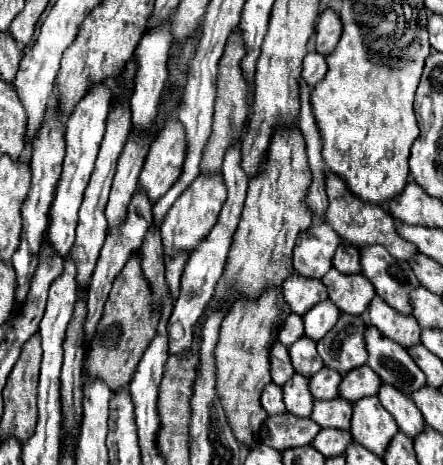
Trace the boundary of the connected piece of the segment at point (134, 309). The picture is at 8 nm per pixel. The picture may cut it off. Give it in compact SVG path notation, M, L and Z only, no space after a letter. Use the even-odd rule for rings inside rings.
M132 252L132 258L128 258L124 270L114 278L110 296L104 306L104 316L98 324L96 336L90 342L90 352L86 356L88 374L104 378L112 390L128 386L146 346L156 336L158 322L160 312L152 306L152 288L148 282L144 282L144 272L140 270L140 254Z

